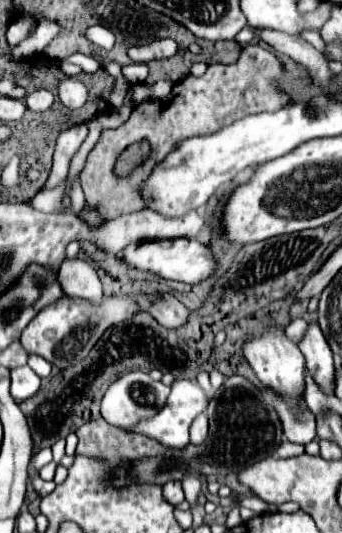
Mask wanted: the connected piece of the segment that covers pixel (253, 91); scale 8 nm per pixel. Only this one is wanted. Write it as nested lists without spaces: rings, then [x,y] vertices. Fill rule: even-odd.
[[[248,44],[242,48],[240,58],[234,64],[212,64],[208,66],[204,76],[186,76],[182,82],[174,84],[174,92],[170,94],[170,98],[140,102],[122,126],[114,130],[102,130],[96,146],[90,150],[82,170],[82,188],[86,204],[98,210],[104,220],[118,218],[126,212],[142,210],[138,198],[138,182],[142,182],[142,178],[150,174],[158,158],[164,158],[172,150],[174,142],[180,142],[182,138],[212,134],[214,130],[220,130],[222,126],[228,126],[248,114],[258,114],[262,110],[280,110],[288,102],[284,94],[274,90],[274,80],[278,80],[280,74],[282,64],[272,52],[264,50],[258,44]],[[138,140],[150,142],[152,152],[148,160],[142,166],[134,168],[132,174],[116,176],[114,164],[118,156],[122,154],[122,150],[126,150],[132,142]]]

